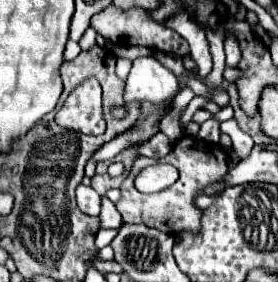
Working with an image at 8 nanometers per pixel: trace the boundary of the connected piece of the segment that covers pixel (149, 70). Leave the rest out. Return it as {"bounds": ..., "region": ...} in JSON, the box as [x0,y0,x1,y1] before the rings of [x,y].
{"bounds":[126,57,178,105],"region":[[[138,57],[132,61],[132,69],[126,79],[126,101],[150,101],[154,105],[168,105],[178,93],[178,81],[170,69],[166,69],[154,57]]]}

